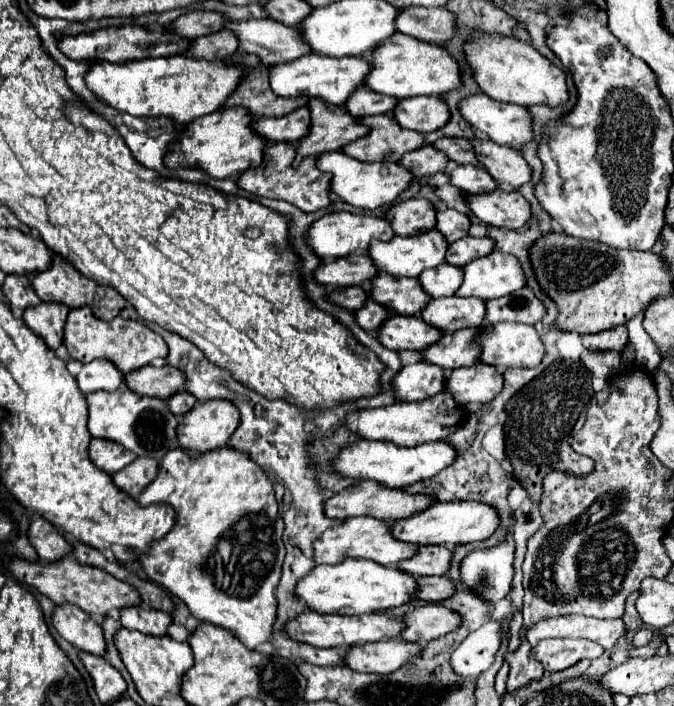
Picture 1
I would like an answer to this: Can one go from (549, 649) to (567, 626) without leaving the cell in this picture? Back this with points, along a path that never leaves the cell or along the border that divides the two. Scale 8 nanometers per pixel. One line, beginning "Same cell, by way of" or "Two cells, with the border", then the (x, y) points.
Two cells, with the border (534, 648), (543, 639), (583, 638), (596, 641), (606, 650)

